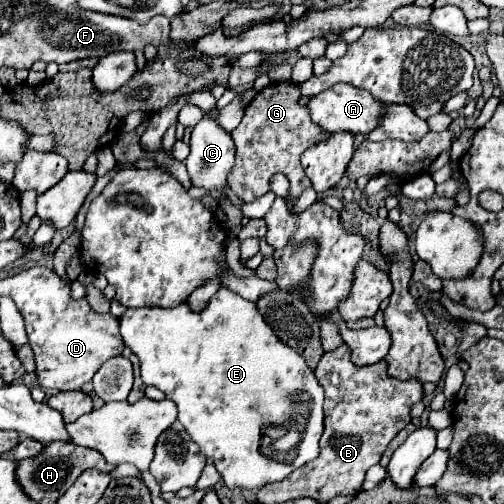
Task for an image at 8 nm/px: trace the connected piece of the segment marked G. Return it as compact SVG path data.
M274 81L254 95L240 125L232 131L236 143L236 163L232 167L232 173L228 175L228 185L242 201L250 203L262 197L264 193L268 193L270 177L274 173L284 173L290 181L286 205L290 213L296 213L290 201L296 201L298 195L310 187L310 181L300 165L300 157L304 149L328 139L328 133L308 117L308 107L298 105L300 97L302 93L297 83Z

